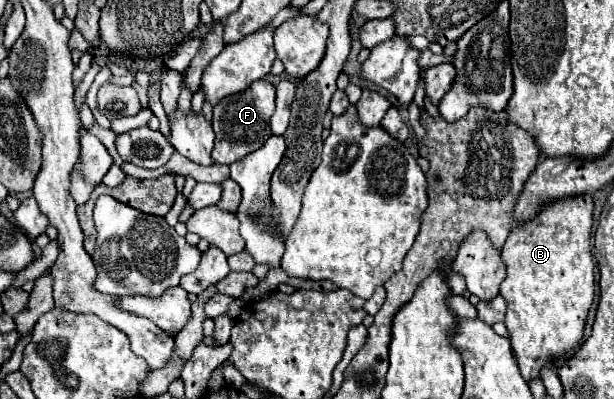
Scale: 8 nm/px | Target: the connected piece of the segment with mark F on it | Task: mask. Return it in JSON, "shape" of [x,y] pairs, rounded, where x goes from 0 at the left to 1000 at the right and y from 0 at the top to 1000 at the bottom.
{"shape":[[[423,198],[414,203],[401,228],[384,233],[378,243],[365,243],[355,263],[349,263],[345,318],[352,333],[352,358],[345,373],[345,404],[352,414],[378,414],[381,404],[423,373],[436,353],[436,343],[443,338],[440,293],[446,283],[446,243],[446,213],[433,198]]]}

